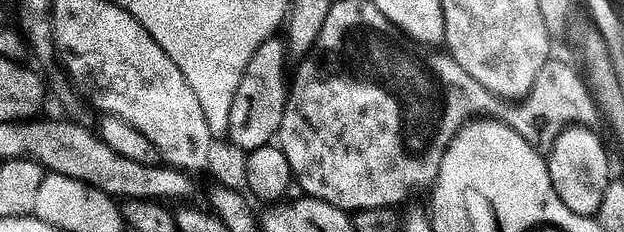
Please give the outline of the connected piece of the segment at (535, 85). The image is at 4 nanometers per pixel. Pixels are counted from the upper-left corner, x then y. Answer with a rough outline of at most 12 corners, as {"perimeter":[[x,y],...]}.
{"perimeter":[[443,52],[448,99],[534,148],[592,123],[569,60],[545,60],[522,103]]}

